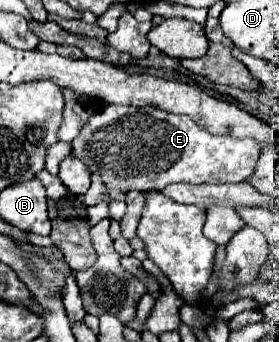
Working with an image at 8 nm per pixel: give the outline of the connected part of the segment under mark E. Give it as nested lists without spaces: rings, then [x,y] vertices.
[[[108,104],[102,112],[94,114],[90,122],[80,130],[78,138],[72,140],[72,152],[84,160],[90,172],[102,176],[108,188],[118,188],[122,192],[130,190],[162,190],[174,182],[192,182],[192,184],[224,184],[224,182],[242,182],[252,176],[256,162],[260,158],[262,146],[252,138],[234,138],[230,134],[210,134],[202,130],[192,118],[182,114],[168,114],[160,108],[134,108],[134,106],[116,106]]]

